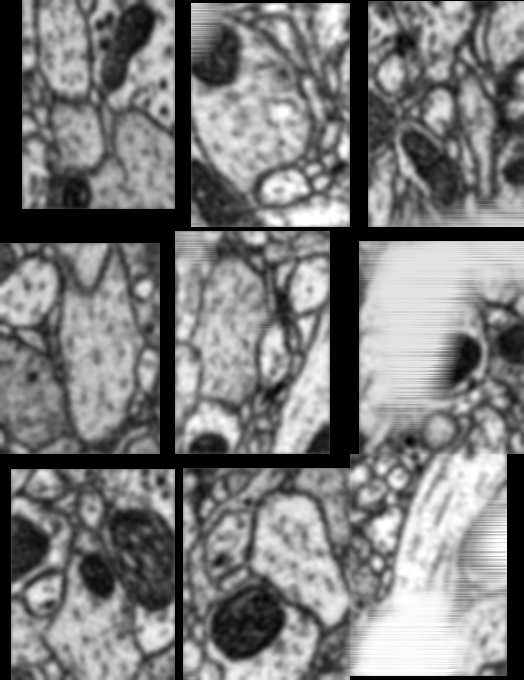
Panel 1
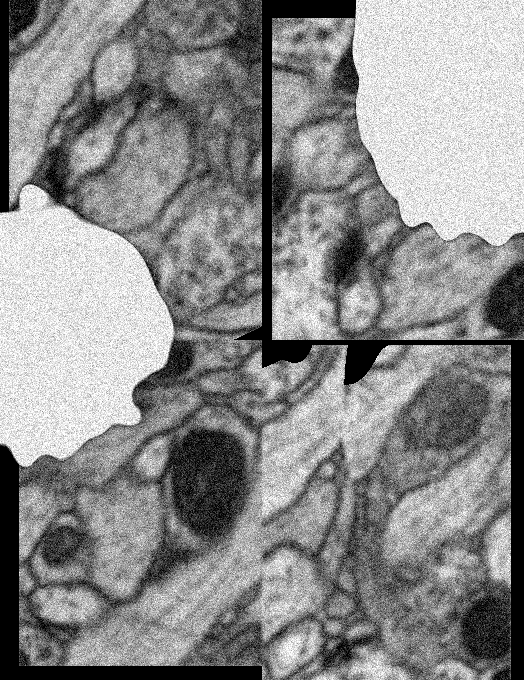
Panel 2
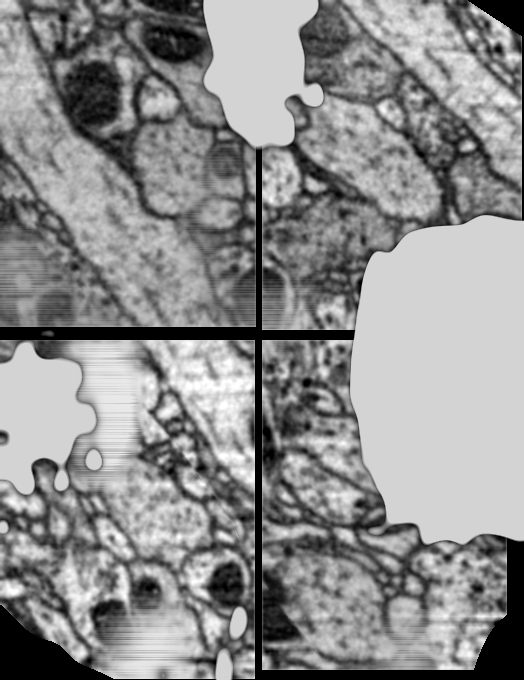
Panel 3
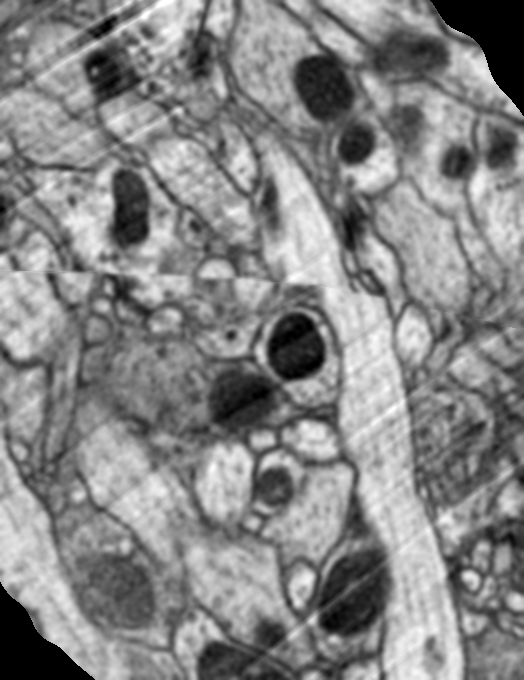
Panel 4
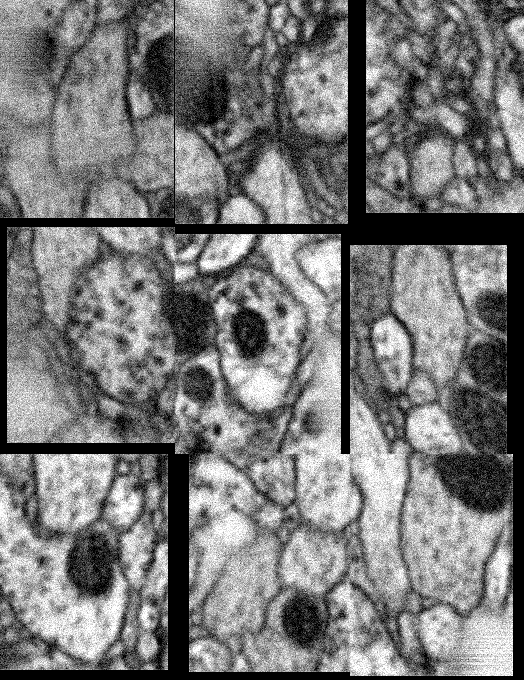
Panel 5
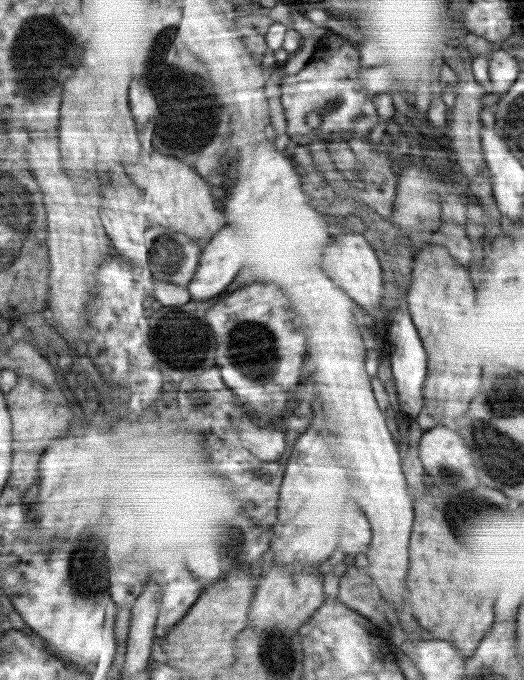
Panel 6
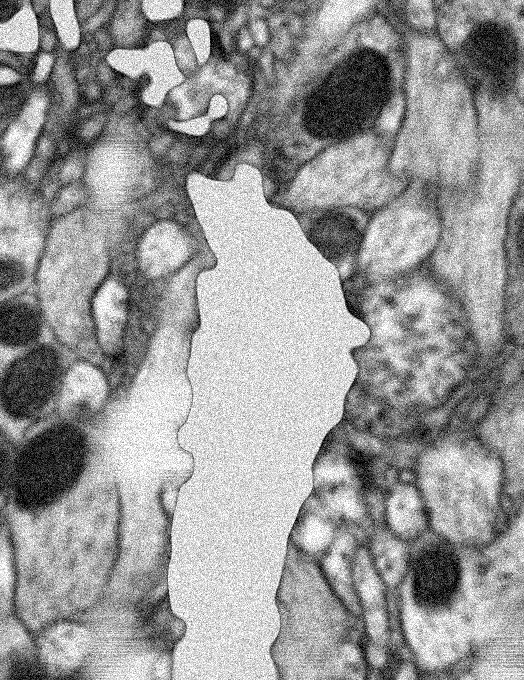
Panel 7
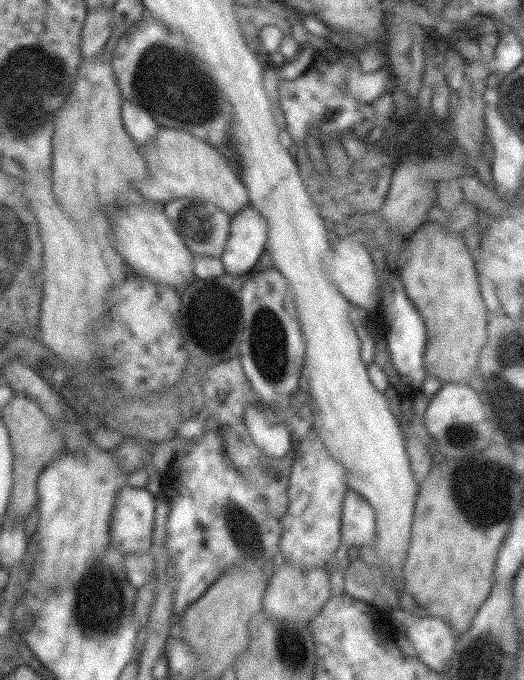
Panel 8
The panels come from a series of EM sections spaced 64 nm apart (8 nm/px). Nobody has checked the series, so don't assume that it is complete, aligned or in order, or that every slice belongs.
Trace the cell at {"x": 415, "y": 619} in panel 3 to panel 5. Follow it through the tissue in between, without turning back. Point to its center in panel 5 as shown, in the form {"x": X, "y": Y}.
{"x": 439, "y": 628}

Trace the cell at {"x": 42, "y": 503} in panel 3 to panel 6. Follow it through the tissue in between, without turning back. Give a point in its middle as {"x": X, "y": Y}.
{"x": 508, "y": 180}

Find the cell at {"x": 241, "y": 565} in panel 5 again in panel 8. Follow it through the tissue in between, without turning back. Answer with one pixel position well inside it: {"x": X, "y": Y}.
{"x": 216, "y": 625}

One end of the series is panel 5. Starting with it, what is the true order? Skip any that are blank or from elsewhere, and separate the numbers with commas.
5, 7, 6, 8, 2, 4, 1, 3

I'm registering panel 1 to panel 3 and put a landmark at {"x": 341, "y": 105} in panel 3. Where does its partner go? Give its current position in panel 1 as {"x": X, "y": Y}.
{"x": 125, "y": 317}

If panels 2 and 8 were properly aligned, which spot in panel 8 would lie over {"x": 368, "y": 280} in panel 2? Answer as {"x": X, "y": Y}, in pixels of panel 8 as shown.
{"x": 414, "y": 619}

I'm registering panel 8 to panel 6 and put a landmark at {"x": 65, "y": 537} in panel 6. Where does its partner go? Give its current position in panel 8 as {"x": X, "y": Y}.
{"x": 71, "y": 564}

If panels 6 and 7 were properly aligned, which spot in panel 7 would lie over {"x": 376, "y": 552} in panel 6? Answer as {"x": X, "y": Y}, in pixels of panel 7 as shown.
{"x": 155, "y": 520}

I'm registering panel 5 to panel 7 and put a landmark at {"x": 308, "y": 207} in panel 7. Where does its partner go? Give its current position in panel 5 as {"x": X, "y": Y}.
{"x": 203, "y": 196}

